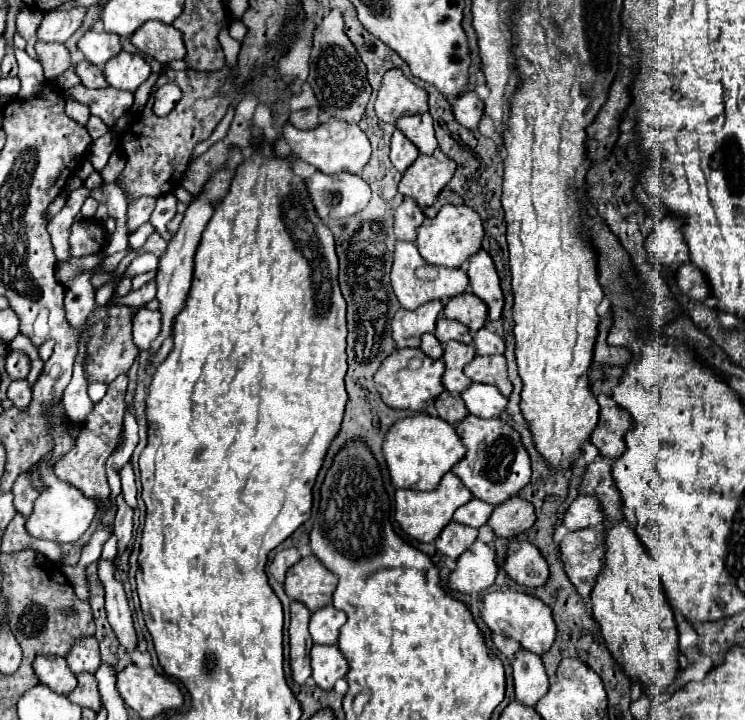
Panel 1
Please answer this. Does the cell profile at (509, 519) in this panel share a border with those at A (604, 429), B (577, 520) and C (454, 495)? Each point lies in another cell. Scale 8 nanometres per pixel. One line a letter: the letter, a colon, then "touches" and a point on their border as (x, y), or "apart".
A: apart
B: apart
C: apart

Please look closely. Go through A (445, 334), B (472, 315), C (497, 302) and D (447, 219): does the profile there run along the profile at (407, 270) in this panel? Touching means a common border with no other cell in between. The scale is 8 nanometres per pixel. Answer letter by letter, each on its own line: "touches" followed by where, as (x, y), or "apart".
A: apart
B: touches (455, 296)
C: touches (467, 276)
D: touches (433, 264)

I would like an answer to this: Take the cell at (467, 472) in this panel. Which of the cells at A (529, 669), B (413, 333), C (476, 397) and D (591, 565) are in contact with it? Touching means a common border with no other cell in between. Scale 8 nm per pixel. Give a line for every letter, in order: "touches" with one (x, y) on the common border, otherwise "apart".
A: apart
B: apart
C: touches (484, 417)
D: apart

